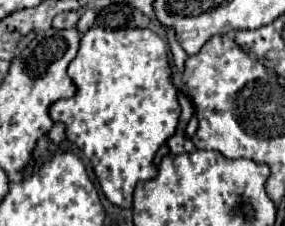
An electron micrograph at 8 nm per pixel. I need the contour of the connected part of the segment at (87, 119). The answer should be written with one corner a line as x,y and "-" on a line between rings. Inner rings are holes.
94,26
81,36
79,52
69,64
69,76
77,86
77,94
53,102
49,108
49,116
53,122
65,124
67,140
79,146
83,154
91,160
91,166
101,182
105,196
115,206
131,208
137,182
145,182
157,176
157,166
153,164
153,158
157,150
175,134
181,114
177,90
171,80
167,44
151,30
132,26
111,30

